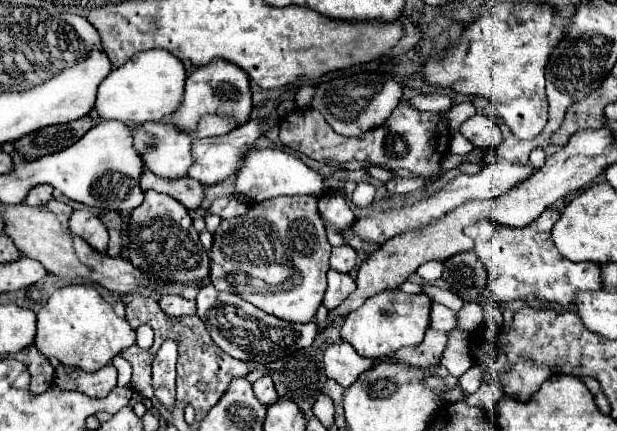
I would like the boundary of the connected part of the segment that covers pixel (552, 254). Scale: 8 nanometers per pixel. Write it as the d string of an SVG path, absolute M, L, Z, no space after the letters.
M543 212L533 224L523 228L511 228L505 224L497 224L491 220L483 220L471 228L467 228L467 236L473 238L473 254L487 268L489 278L485 286L485 296L491 302L507 304L511 300L539 298L549 304L569 306L573 296L579 290L599 290L601 288L601 270L595 262L571 262L561 256L551 240L551 228L559 212Z

